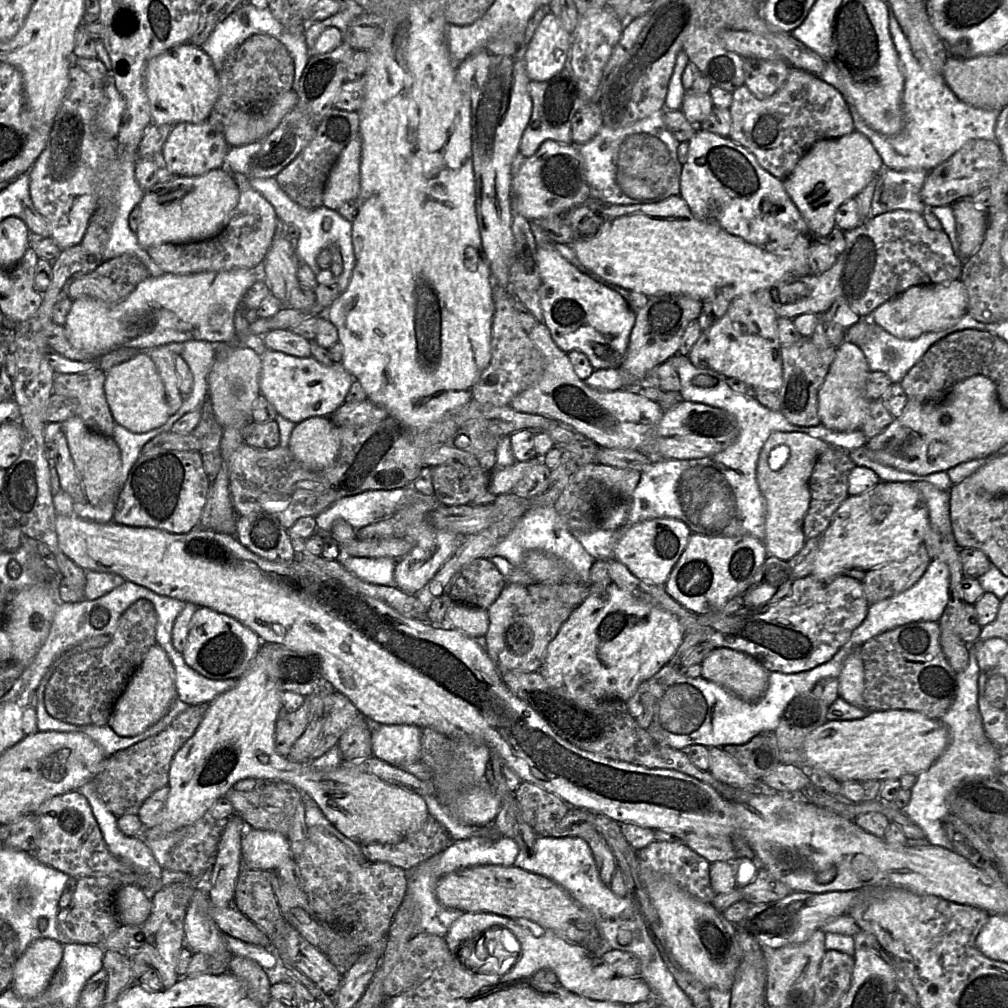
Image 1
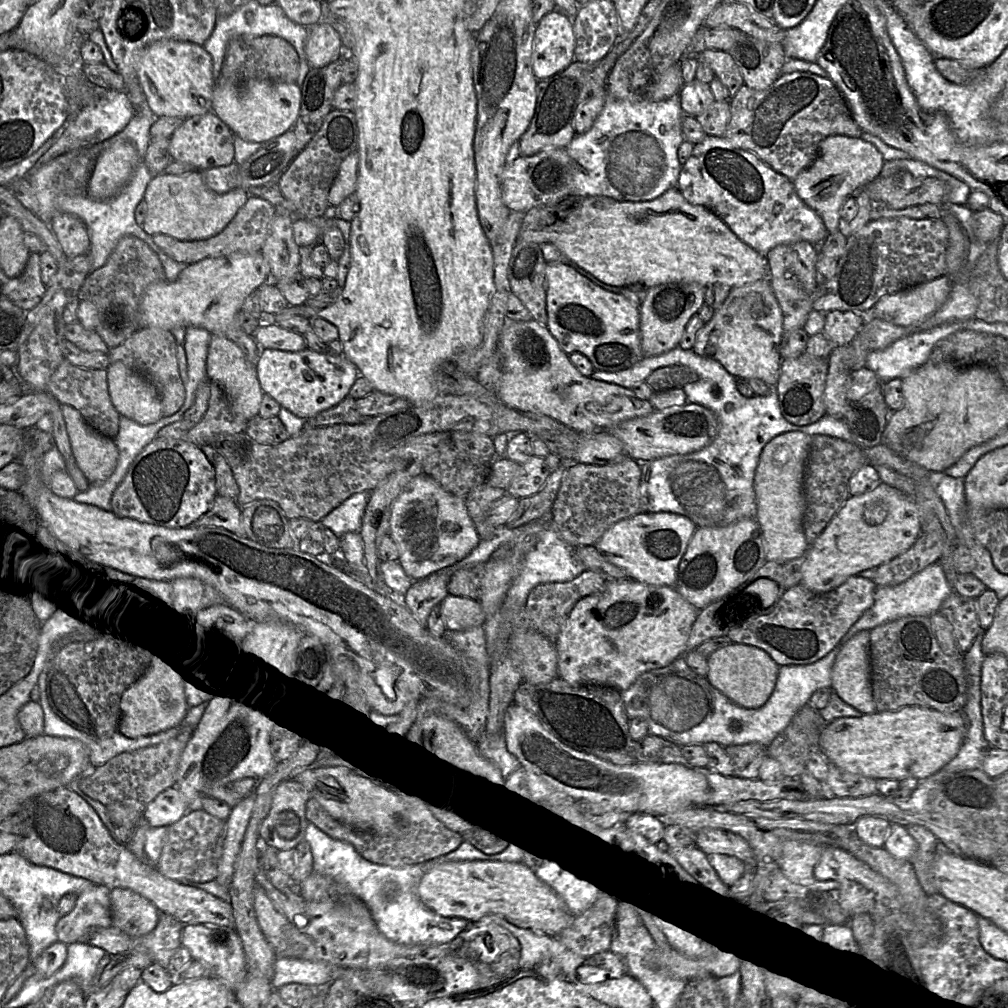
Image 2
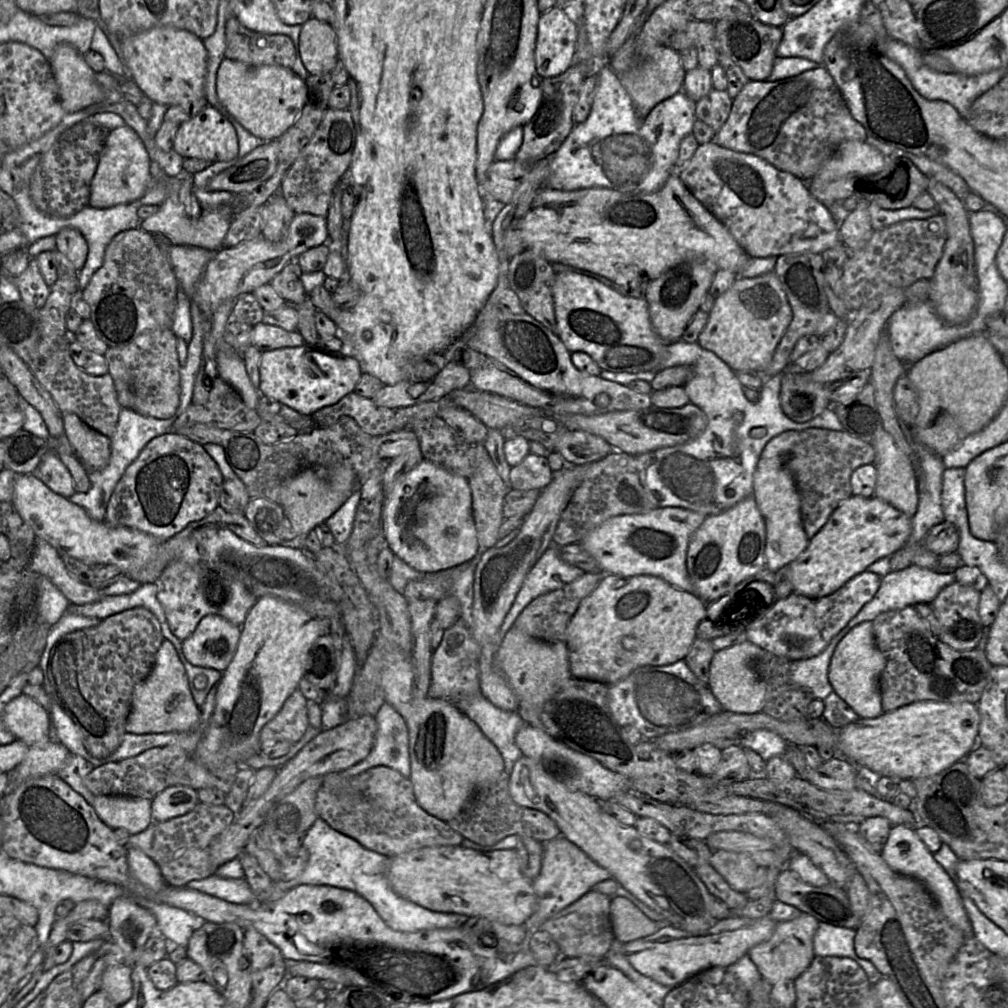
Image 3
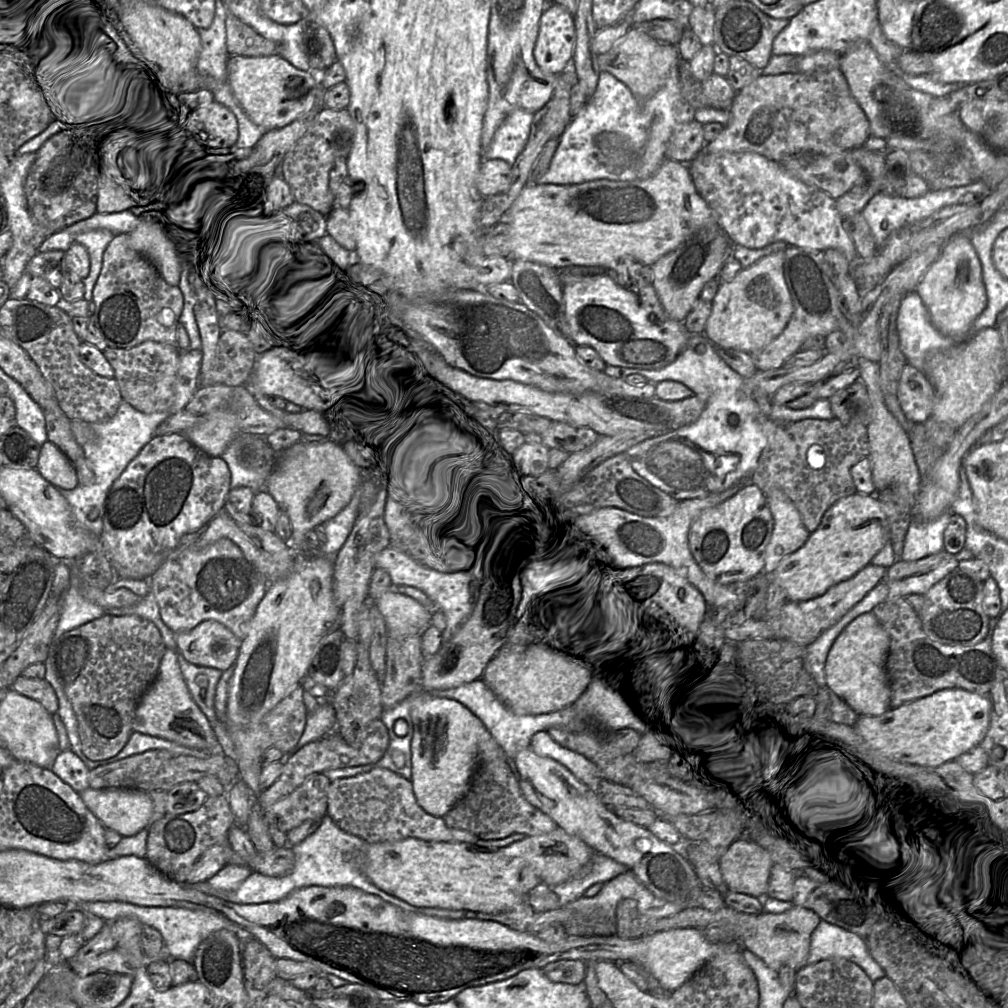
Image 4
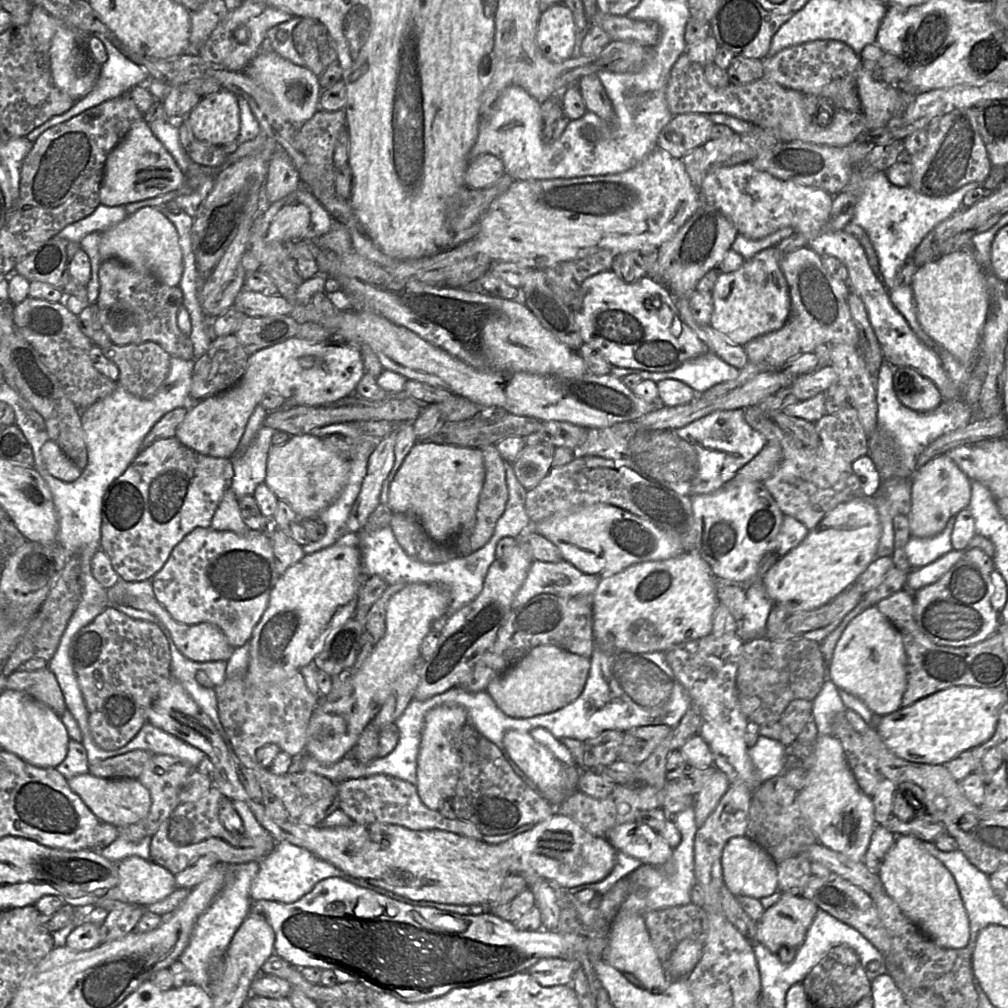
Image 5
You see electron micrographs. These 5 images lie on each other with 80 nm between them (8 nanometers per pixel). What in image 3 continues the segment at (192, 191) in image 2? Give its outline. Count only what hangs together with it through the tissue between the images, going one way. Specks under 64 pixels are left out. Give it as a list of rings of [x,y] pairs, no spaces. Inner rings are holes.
[[[181,173],[179,176],[168,179],[166,199],[155,214],[141,222],[141,229],[153,235],[162,236],[171,245],[187,245],[208,250],[219,250],[233,219],[228,205],[221,205],[214,209],[202,209],[199,218],[189,218],[185,215],[179,199],[181,176],[185,176],[185,174]]]

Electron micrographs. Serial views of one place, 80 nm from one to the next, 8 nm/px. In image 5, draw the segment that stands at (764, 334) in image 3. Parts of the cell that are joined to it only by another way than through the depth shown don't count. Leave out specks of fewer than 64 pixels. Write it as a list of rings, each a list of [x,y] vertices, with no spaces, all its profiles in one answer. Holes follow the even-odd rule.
[[[794,232],[776,247],[762,250],[745,260],[738,270],[731,273],[719,272],[712,290],[714,309],[710,325],[729,342],[741,346],[757,336],[780,329],[791,310],[789,288],[780,260],[784,254],[807,246],[808,242],[803,235]]]

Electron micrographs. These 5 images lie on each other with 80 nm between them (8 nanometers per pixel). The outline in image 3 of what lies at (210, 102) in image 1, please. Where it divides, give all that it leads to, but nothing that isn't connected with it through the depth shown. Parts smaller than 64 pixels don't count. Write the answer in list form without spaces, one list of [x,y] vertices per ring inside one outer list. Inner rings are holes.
[[[170,26],[155,27],[121,40],[123,61],[143,93],[154,103],[173,106],[206,97],[205,79],[208,66],[208,52],[203,40],[195,34]]]

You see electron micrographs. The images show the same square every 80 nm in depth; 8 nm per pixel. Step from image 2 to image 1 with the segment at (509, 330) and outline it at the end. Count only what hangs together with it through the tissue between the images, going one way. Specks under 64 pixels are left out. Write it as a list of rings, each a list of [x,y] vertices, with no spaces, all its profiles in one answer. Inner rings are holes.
[[[538,323],[528,333],[528,337],[539,351],[543,359],[543,372],[538,382],[518,394],[510,403],[515,411],[539,415],[561,422],[595,442],[599,447],[611,449],[636,450],[645,454],[655,452],[658,425],[665,410],[654,401],[636,393],[635,389],[619,389],[600,391],[588,386],[574,371],[566,352],[562,351],[554,342],[548,328]]]

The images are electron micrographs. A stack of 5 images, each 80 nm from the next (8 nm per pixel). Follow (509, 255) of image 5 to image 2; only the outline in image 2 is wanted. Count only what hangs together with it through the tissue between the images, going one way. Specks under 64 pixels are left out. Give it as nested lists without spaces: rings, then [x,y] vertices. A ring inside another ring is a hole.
[[[678,187],[667,190],[652,201],[645,202],[620,202],[603,196],[588,196],[577,199],[577,208],[568,206],[564,210],[561,210],[570,213],[564,219],[558,219],[562,221],[558,221],[558,225],[556,226],[556,238],[553,240],[553,245],[571,261],[606,284],[619,288],[642,285],[644,288],[648,289],[667,283],[696,283],[706,288],[713,283],[723,283],[731,288],[736,288],[754,283],[761,279],[769,279],[769,267],[766,255],[758,253],[742,242],[719,217],[707,208],[689,203],[683,197]]]

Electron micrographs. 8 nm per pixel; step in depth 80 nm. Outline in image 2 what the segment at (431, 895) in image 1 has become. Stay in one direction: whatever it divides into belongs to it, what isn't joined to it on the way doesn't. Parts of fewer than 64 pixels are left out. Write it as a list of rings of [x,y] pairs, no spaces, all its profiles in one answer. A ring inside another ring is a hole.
[[[310,821],[307,824],[305,839],[311,846],[313,871],[326,875],[349,888],[369,907],[381,933],[391,942],[402,945],[429,945],[451,942],[469,921],[462,917],[439,915],[421,901],[418,895],[419,882],[422,876],[435,864],[446,861],[473,860],[521,862],[521,855],[514,837],[507,838],[498,847],[488,850],[480,850],[462,838],[462,842],[455,850],[435,859],[405,867],[370,862],[351,843],[329,836]],[[393,885],[399,887],[397,894],[393,890]]]

